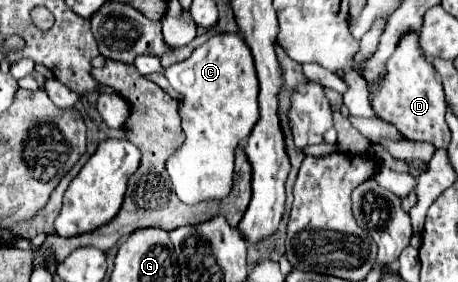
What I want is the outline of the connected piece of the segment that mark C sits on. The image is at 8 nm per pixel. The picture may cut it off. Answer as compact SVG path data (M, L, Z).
M218 33L198 47L188 59L168 67L168 81L180 95L178 111L182 117L182 129L186 133L184 145L166 163L174 191L178 199L188 205L200 203L204 199L224 199L232 189L234 151L244 139L248 139L252 127L258 121L258 79L252 53L238 33Z

